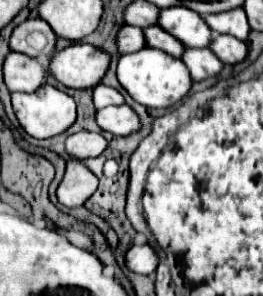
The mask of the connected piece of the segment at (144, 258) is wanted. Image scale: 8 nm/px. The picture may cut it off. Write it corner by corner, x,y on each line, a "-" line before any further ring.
132,245
126,253
126,267
140,275
150,275
158,267
158,255
150,245

